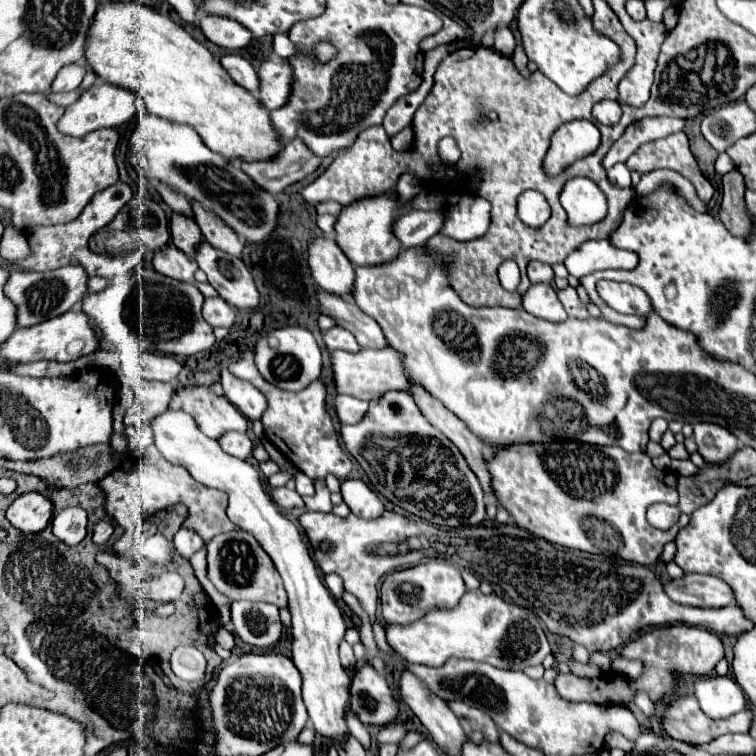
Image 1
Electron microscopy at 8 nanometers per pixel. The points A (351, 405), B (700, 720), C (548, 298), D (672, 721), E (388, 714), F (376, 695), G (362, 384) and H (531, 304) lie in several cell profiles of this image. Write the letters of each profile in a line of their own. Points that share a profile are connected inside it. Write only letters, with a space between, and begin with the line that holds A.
A
B D
C H
E F
G

